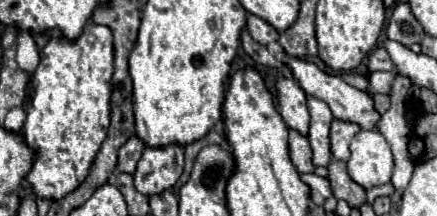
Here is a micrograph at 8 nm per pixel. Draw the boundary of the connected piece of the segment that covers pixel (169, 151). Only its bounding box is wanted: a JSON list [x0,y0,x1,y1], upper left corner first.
[134,145,184,197]

